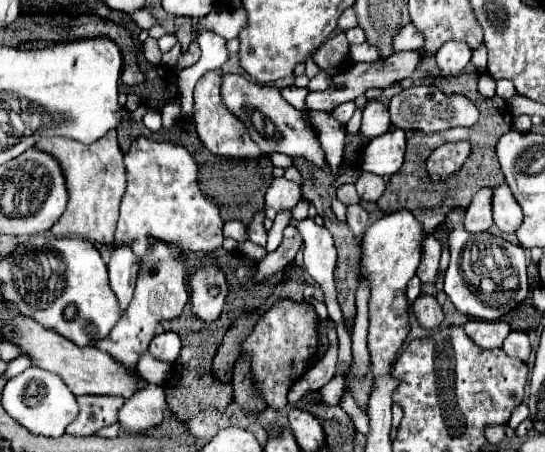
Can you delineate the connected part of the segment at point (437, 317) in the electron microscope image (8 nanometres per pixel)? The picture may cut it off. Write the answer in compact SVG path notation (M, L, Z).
M421 294L413 302L413 312L423 328L439 328L443 322L443 310L439 302L429 294Z

